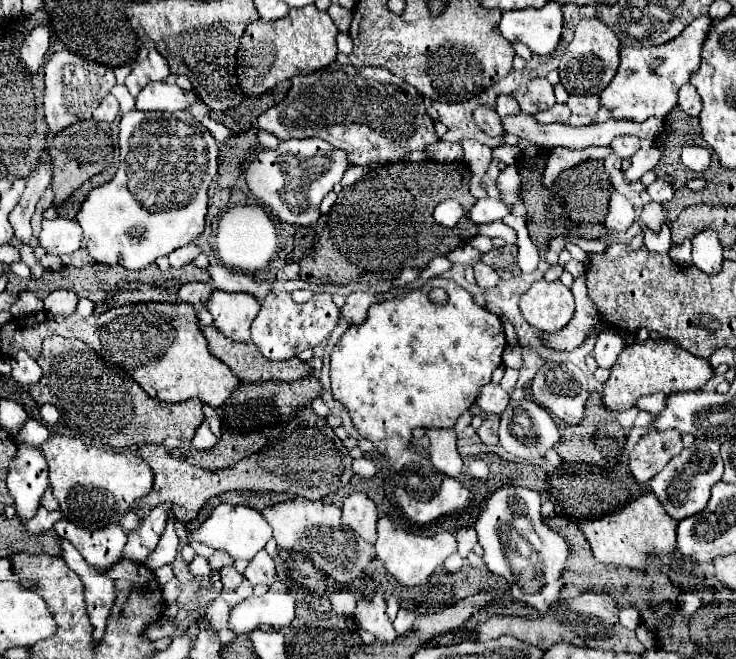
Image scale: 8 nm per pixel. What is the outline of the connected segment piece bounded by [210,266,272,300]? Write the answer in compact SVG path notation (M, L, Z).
M212 266L210 268L210 278L212 278L214 286L224 290L224 292L246 292L246 294L252 294L258 300L262 300L264 296L268 296L268 292L272 292L272 282L270 280L256 282L256 280L252 280L252 276L232 272L224 266Z

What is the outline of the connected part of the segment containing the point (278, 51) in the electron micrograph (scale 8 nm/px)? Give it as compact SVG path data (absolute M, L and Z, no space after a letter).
M314 4L304 8L292 8L288 16L276 22L256 20L248 24L240 48L236 52L236 76L240 76L240 88L248 96L266 96L274 84L282 84L296 74L310 74L326 68L336 60L336 34L338 28L328 12L320 12Z

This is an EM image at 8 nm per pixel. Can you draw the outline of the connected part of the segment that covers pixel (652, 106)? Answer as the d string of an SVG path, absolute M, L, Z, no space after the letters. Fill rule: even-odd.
M696 18L684 32L668 44L654 48L622 48L620 66L614 80L600 94L600 106L608 108L614 120L644 122L648 118L666 118L678 102L678 90L690 80L690 72L700 66L700 48L708 34L712 18Z

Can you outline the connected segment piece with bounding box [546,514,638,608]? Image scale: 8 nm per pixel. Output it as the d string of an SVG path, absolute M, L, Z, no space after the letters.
M554 514L552 518L546 520L554 530L558 530L560 536L564 536L570 544L570 560L568 560L568 566L562 574L562 580L564 580L564 588L562 588L562 598L572 598L572 596L580 596L584 592L606 592L606 594L618 594L618 606L624 608L624 584L628 580L628 584L636 584L638 582L638 576L634 570L628 570L624 566L616 566L616 564L600 564L594 560L592 556L592 550L590 550L590 544L586 540L586 536L580 532L580 520L572 520L564 514Z

